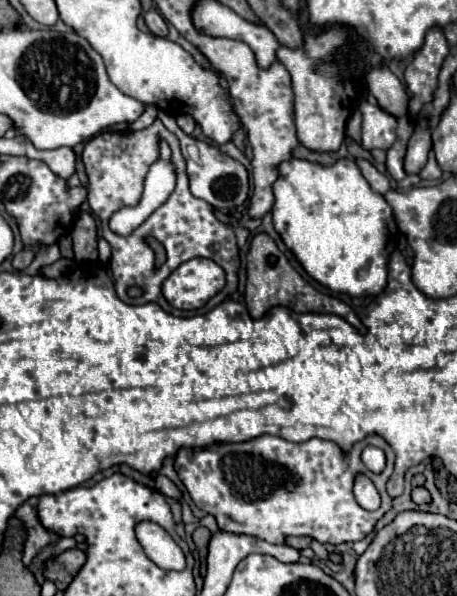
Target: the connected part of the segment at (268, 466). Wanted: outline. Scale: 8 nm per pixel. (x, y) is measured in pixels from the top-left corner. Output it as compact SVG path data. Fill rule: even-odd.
M265 434L241 444L219 442L205 448L181 448L175 454L175 472L197 508L215 516L221 532L247 534L271 544L283 544L287 536L309 536L321 544L337 546L363 540L393 508L393 498L385 488L393 472L393 460L391 446L377 434L355 442L349 456L343 456L331 440L311 438L295 444ZM369 444L383 448L387 454L387 468L381 474L369 472L361 462L361 450ZM357 474L365 474L379 490L379 510L367 512L353 498Z

